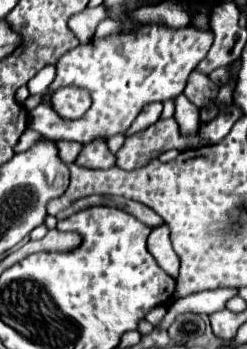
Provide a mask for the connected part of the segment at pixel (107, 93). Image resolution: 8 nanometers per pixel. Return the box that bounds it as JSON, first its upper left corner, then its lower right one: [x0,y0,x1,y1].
[29,24,213,142]

